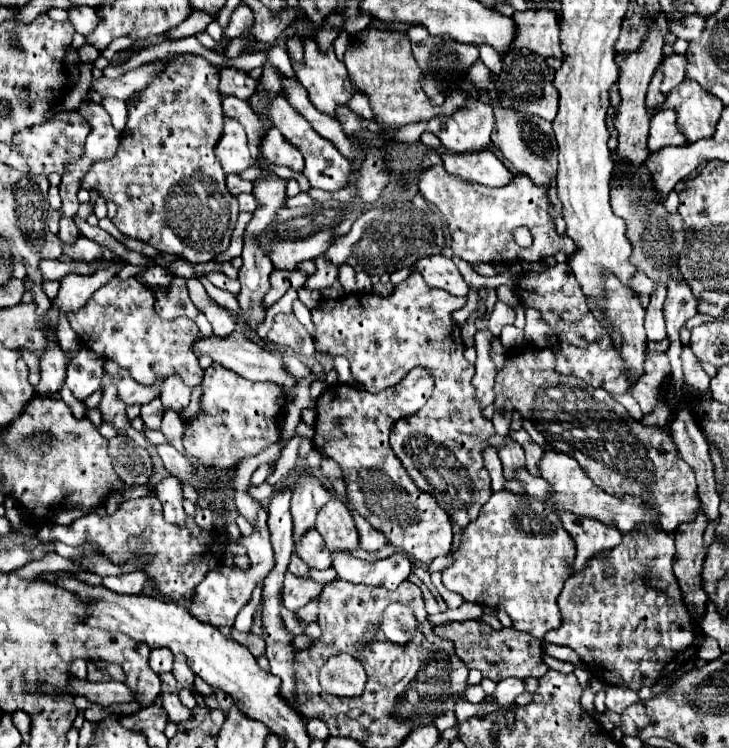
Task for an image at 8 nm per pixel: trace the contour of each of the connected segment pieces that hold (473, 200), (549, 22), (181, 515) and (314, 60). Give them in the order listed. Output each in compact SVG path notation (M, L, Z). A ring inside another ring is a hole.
M443 166L427 168L417 174L419 192L425 196L429 204L433 204L447 220L449 234L453 238L453 254L475 262L509 262L509 260L545 260L559 252L571 256L575 254L575 244L569 236L559 236L555 224L549 216L549 200L547 188L537 186L527 176L519 174L507 188L483 188L481 184L465 182L457 176L445 172ZM519 226L527 226L533 234L533 246L521 248L513 240L513 230Z
M509 4L497 6L499 12L511 16L519 24L519 40L515 40L515 48L529 48L541 58L565 58L561 52L561 20L553 10L525 10L515 12Z
M169 474L167 478L163 478L157 486L155 486L155 494L163 504L163 514L167 516L167 520L171 520L173 524L181 524L187 514L183 510L183 492L181 492L181 480L173 474Z
M305 38L303 40L303 62L295 62L291 60L291 66L295 70L297 80L305 86L305 90L309 92L309 100L313 102L313 106L329 116L335 116L335 108L339 104L347 104L347 100L355 94L349 78L347 78L347 68L341 60L337 60L333 48L329 48L327 52L321 52L317 42L313 38Z

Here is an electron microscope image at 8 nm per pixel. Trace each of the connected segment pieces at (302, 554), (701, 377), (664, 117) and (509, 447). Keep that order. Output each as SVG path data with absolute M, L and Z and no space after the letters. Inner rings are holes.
M311 528L307 530L307 534L301 538L295 554L309 566L309 568L329 568L331 566L331 552L327 552L321 534Z
M683 346L683 352L681 352L681 362L683 362L683 374L685 374L685 384L693 386L695 390L703 392L709 388L709 376L707 372L699 366L697 358L693 356L693 352L689 352L687 346Z
M663 110L651 118L649 128L649 150L657 152L665 146L683 146L687 144L685 134L677 128L677 112Z
M507 436L507 440L505 440L505 446L499 448L499 458L501 458L501 462L503 462L503 472L505 472L505 478L507 478L507 480L511 480L511 476L513 476L513 472L515 472L517 468L525 466L523 448L521 448L513 438L509 438L509 436Z

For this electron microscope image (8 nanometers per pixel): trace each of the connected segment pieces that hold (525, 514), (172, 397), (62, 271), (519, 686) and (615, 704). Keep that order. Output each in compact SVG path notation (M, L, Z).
M499 490L483 506L479 518L463 530L461 546L453 552L453 564L441 574L447 590L459 592L467 602L505 610L515 630L543 638L545 632L561 626L557 598L573 560L575 542L547 504Z
M171 376L171 380L163 382L159 400L163 404L163 412L165 410L173 410L177 414L183 412L183 408L187 408L191 398L191 388L187 388L183 384L183 380L179 380L179 376Z
M42 260L39 270L43 279L58 280L67 274L93 274L95 268L83 262L60 262L58 260Z
M519 678L499 680L495 692L491 694L493 702L491 702L491 704L483 704L481 710L479 710L475 716L477 716L477 718L487 718L487 716L491 716L491 714L495 714L495 712L499 712L499 710L511 706L513 698L515 698L517 694L521 694L521 692L525 692L523 680L519 680Z
M607 686L605 688L605 696L607 696L605 698L607 710L617 712L617 714L621 714L627 706L639 702L637 692L627 692L627 688L611 688L611 686Z

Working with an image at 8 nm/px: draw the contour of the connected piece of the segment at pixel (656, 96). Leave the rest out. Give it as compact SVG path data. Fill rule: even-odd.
M657 68L655 78L653 78L653 80L651 80L651 84L649 84L649 92L647 92L647 100L645 100L647 110L649 110L649 114L651 114L651 116L657 112L657 106L665 102L665 98L663 98L663 96L661 96L661 92L659 92L659 84L661 84L661 78L663 78L659 70L661 70L661 68Z

